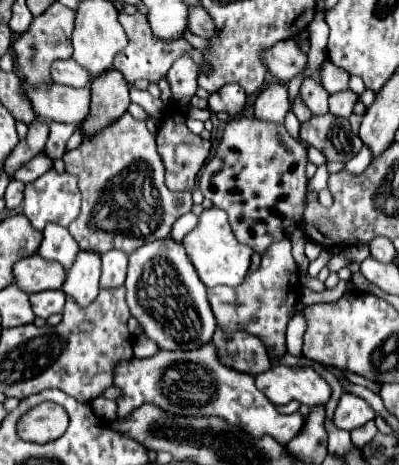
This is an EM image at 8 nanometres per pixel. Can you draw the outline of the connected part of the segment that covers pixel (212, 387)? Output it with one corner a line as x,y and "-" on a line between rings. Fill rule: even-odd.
211,341
191,351
157,351
147,359
133,357
129,361
119,361
113,369
113,385
121,389
121,397
115,401
119,419
125,419
143,403
151,403
171,415
221,417
233,427
239,423
239,429
251,437
261,439
269,435
281,445
287,445
287,441
299,433
299,425
303,425
303,415
299,411
293,415
279,413
265,393
255,387
255,379
249,373
225,365

